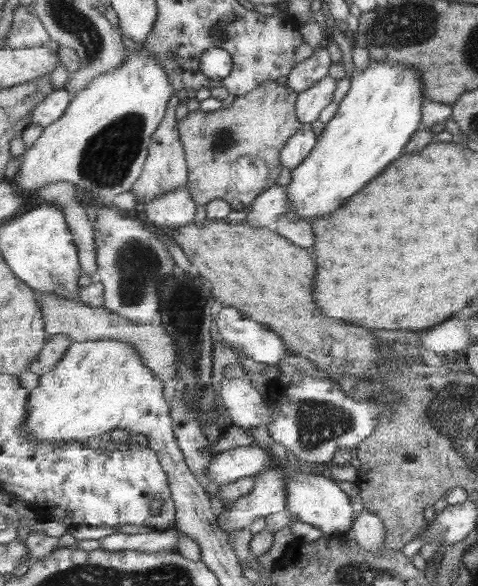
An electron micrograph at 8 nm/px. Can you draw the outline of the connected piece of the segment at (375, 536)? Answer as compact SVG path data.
M364 508L357 517L350 531L354 539L368 551L386 551L386 528L382 518L369 509Z

